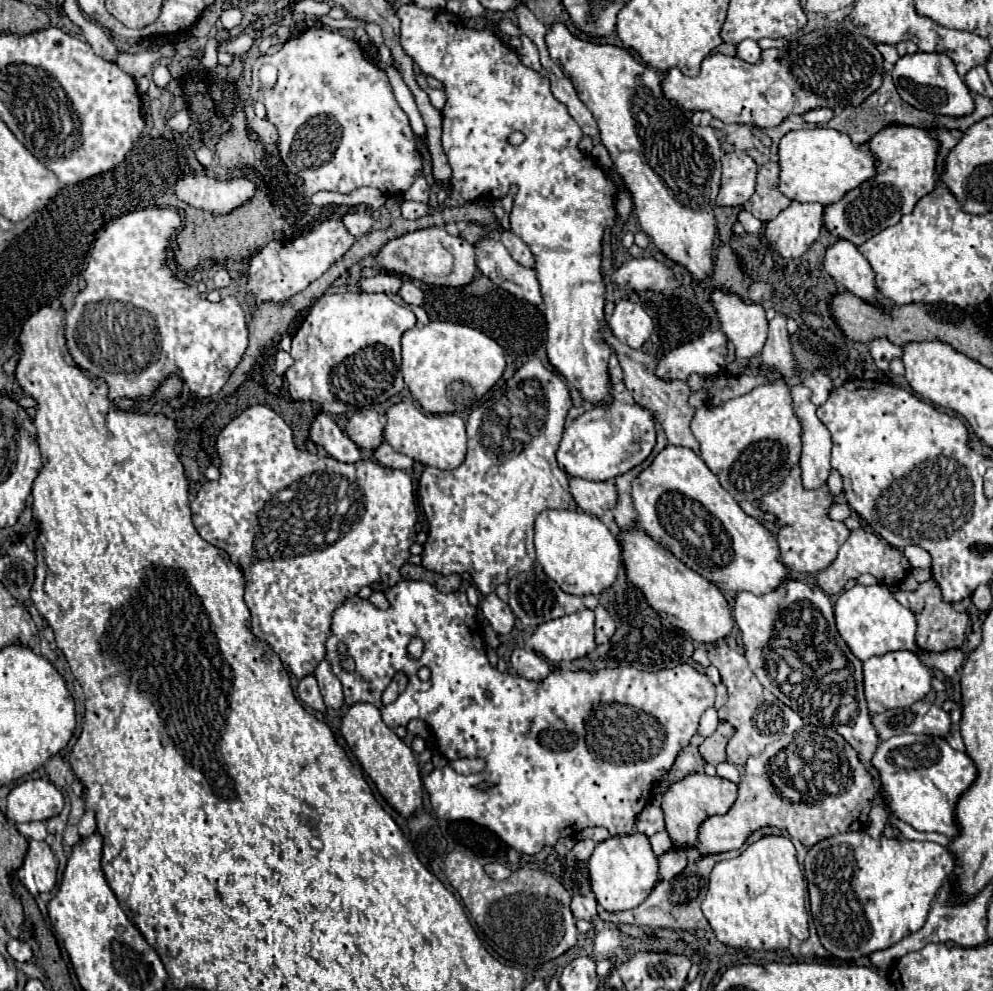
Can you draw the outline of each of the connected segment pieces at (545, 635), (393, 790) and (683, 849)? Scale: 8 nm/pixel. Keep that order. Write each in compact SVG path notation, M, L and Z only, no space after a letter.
M579 610L545 622L527 640L527 646L551 662L581 658L595 648L595 614Z
M353 704L343 716L341 734L349 744L351 752L361 762L363 770L371 776L383 798L401 814L411 816L423 802L423 782L419 776L419 766L415 752L383 722L381 712L373 704Z
M689 774L683 780L675 782L665 794L663 794L663 812L665 812L665 828L669 832L669 838L673 840L673 850L659 856L659 876L661 880L673 880L689 862L687 854L697 846L697 832L701 824L715 814L725 814L737 800L737 784L707 776L707 774Z

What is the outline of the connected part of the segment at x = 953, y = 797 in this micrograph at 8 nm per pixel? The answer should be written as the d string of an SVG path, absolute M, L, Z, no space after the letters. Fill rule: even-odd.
M901 734L901 736L889 738L887 742L881 742L881 746L877 748L877 752L873 756L873 766L881 774L881 782L883 782L881 796L887 802L887 806L895 818L911 824L915 830L921 830L921 832L939 832L949 838L959 834L959 824L955 820L955 816L957 816L955 808L957 808L959 798L977 780L977 768L967 754L953 750L947 744L947 740L943 740L943 738L923 736L923 734L921 736Z

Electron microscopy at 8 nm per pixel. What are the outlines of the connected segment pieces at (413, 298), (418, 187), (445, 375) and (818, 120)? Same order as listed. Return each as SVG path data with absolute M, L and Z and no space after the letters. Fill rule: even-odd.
M405 280L399 288L399 296L407 302L407 304L415 304L415 306L423 306L423 292L411 282L411 280Z
M419 176L413 186L403 194L405 200L415 200L415 202L427 202L429 200L429 184L423 176Z
M429 322L423 328L411 328L401 338L401 372L411 396L431 414L463 412L471 408L503 374L505 356L501 346L475 328L453 322Z
M815 108L815 110L809 110L809 112L801 114L801 118L809 124L825 124L833 118L833 110L831 108Z

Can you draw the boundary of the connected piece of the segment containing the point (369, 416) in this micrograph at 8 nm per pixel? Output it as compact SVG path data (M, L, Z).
M361 410L349 418L347 436L365 450L375 450L381 446L383 436L381 428L385 428L385 416L375 410Z

